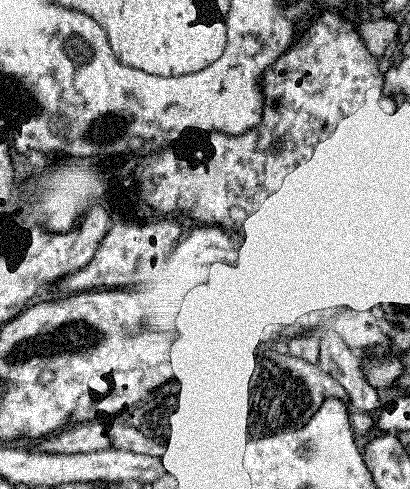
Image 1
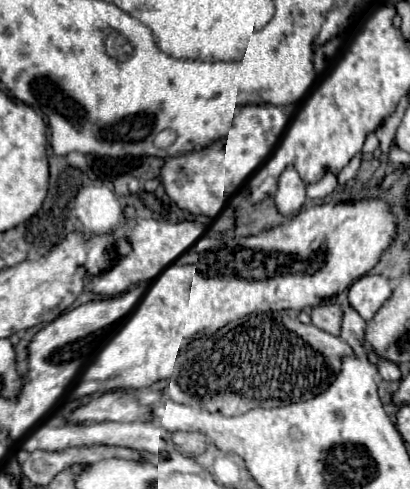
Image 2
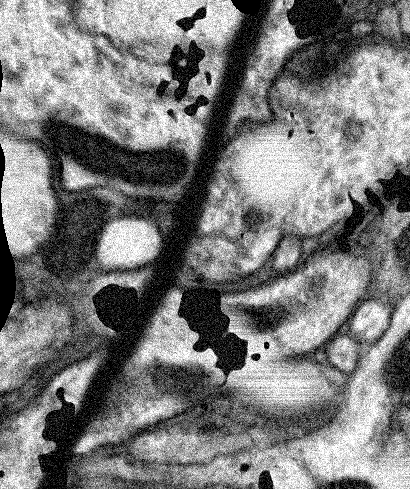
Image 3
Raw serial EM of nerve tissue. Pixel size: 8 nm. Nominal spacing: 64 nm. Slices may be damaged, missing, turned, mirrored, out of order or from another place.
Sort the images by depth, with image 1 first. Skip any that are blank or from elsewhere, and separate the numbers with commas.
1, 2, 3

